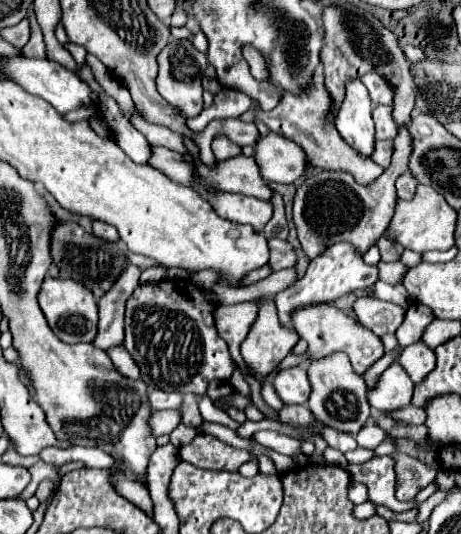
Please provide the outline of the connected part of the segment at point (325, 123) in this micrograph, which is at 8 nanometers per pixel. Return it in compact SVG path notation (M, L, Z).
M320 79L312 81L312 89L308 89L308 93L286 93L282 95L280 103L272 111L250 109L240 119L242 121L256 121L256 119L264 121L272 133L284 135L286 139L292 139L296 145L300 145L306 151L312 167L348 171L350 175L354 175L356 183L360 185L370 185L384 171L370 157L360 157L360 153L356 153L350 145L344 143L344 139L340 137L334 125L334 101L330 101L330 93Z

